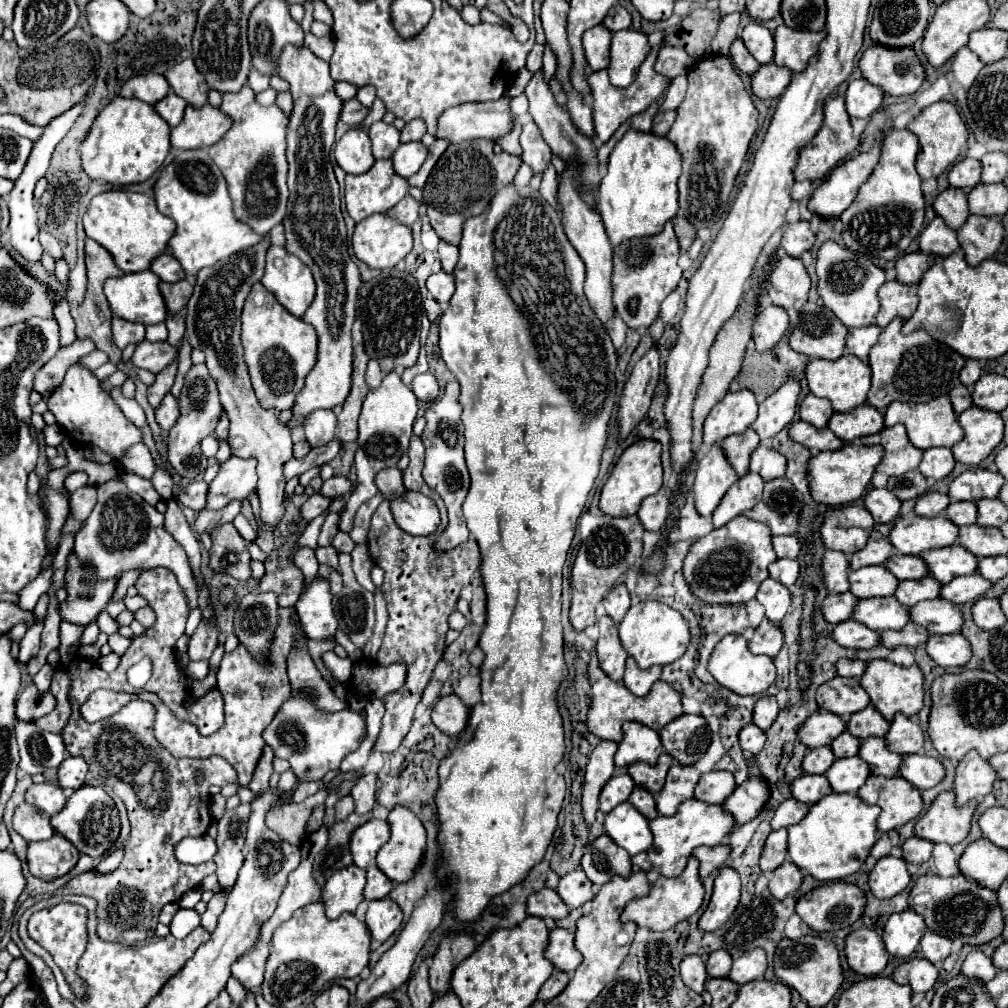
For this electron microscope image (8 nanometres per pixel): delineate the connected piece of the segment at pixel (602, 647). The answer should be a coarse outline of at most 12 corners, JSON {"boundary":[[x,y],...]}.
{"boundary":[[610,616],[598,620],[596,654],[610,680],[620,682],[628,654]]}

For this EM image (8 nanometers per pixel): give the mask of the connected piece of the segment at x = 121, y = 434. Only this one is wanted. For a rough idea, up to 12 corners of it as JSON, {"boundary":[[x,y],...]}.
{"boundary":[[74,364],[48,410],[82,448],[116,460],[142,432]]}

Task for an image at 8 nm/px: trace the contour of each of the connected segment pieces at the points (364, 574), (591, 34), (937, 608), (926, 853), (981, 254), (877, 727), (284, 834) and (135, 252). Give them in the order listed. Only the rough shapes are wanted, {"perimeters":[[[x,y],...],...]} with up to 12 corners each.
{"perimeters":[[[364,544],[352,550],[352,568],[356,580],[374,592],[370,580],[372,560]],[[610,30],[584,32],[586,60],[592,70],[610,64]],[[948,600],[914,604],[910,622],[930,634],[954,634],[962,612]],[[918,836],[902,844],[906,862],[924,864],[932,856],[932,842]],[[972,214],[958,230],[970,266],[1004,238],[1000,218]],[[872,706],[852,714],[846,730],[860,740],[884,736],[890,724]],[[318,790],[300,804],[272,808],[266,826],[280,840],[298,846],[314,806],[328,790]],[[110,190],[84,214],[122,272],[164,254],[176,222],[152,194]]]}

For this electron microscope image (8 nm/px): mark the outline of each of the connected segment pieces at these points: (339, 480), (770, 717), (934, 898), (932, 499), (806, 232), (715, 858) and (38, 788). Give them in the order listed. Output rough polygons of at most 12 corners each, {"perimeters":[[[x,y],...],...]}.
{"perimeters":[[[332,476],[323,481],[320,492],[328,498],[352,492],[352,480]],[[774,696],[756,702],[752,720],[768,730],[776,720],[778,708]],[[962,874],[920,876],[908,904],[932,932],[980,946],[1000,936],[996,892]],[[926,492],[916,500],[918,516],[938,516],[950,504],[940,492]],[[806,220],[782,228],[780,246],[790,256],[810,250],[815,234]],[[728,844],[696,848],[700,878],[724,866]],[[32,784],[26,802],[54,816],[64,808],[60,786]]]}

